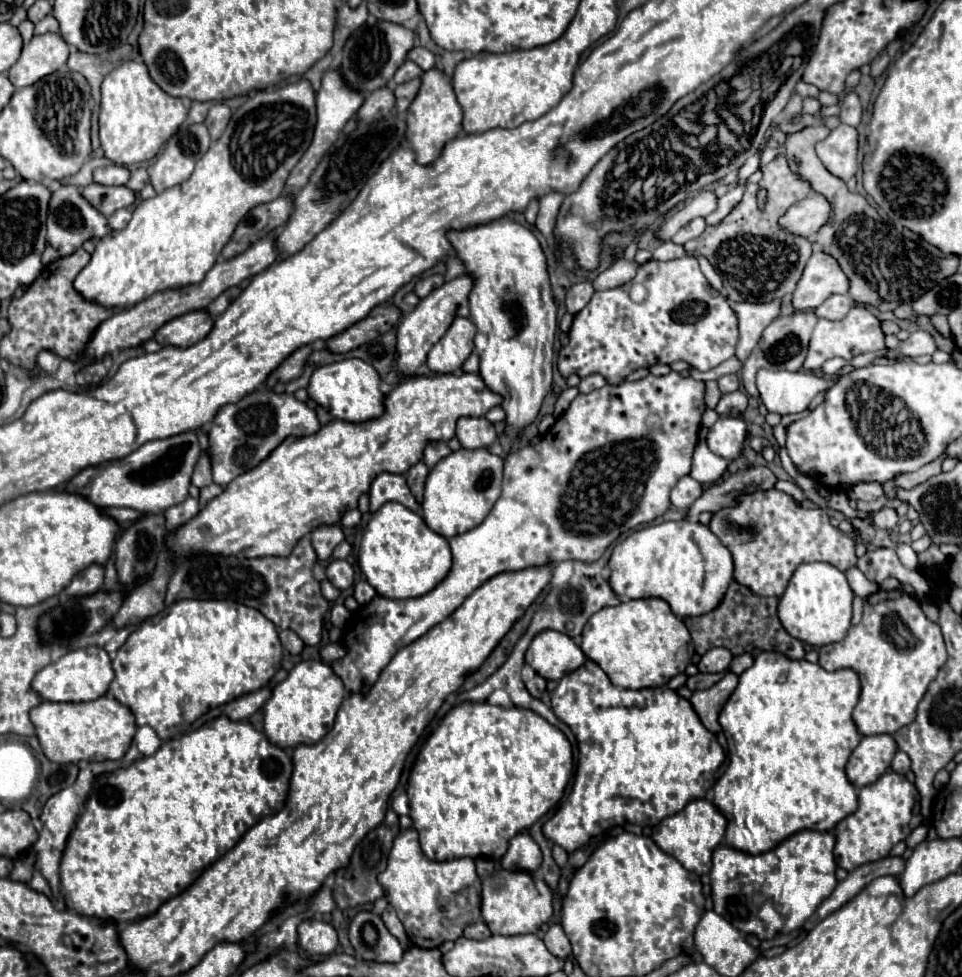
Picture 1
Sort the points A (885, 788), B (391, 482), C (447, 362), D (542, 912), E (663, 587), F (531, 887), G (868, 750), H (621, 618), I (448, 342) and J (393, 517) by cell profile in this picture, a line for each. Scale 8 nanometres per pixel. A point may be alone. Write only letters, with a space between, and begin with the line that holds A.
A
B
C I
D F
E
G
H
J

